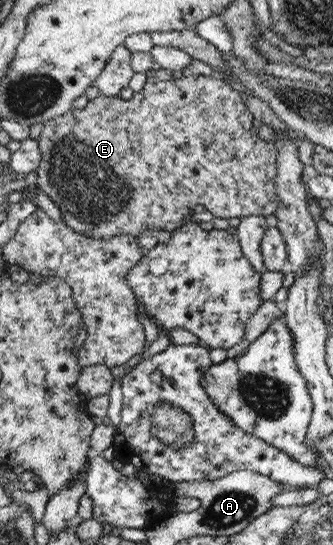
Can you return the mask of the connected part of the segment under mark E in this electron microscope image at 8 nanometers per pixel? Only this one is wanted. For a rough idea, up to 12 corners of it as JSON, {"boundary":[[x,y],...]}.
{"boundary":[[216,75],[44,121],[36,189],[95,238],[272,215],[277,148]]}

